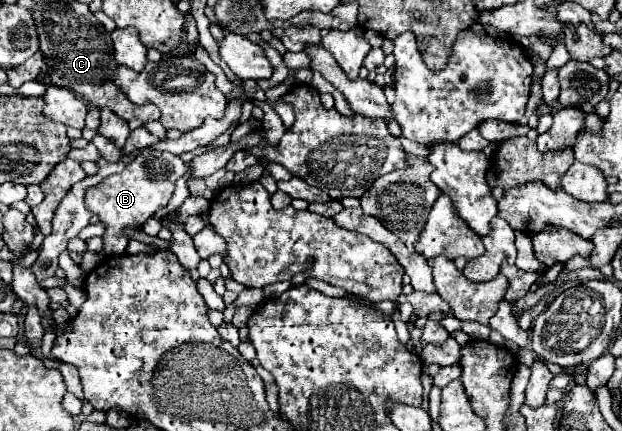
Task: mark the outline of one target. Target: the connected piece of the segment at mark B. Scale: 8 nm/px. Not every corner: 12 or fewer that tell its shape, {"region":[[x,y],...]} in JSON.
{"region":[[144,148],[124,172],[88,188],[106,226],[104,252],[120,256],[124,226],[140,228],[174,194],[188,166]]}

